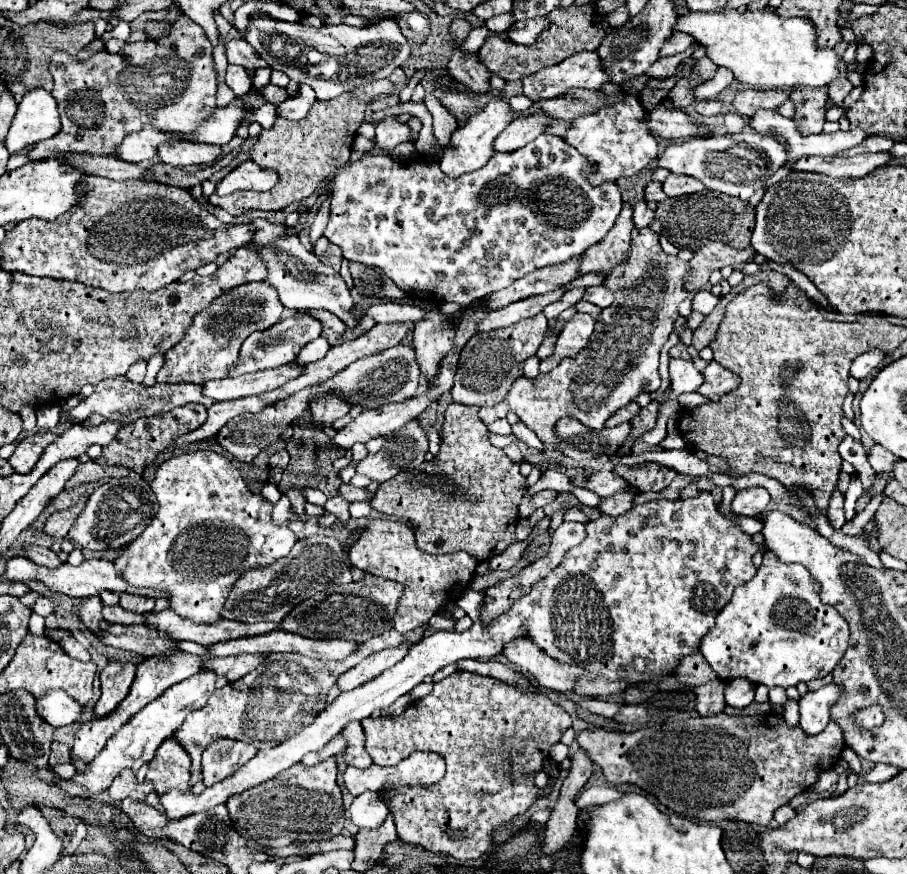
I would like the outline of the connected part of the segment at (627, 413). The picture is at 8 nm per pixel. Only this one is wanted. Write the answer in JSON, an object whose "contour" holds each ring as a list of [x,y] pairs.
{"contour":[[[636,402],[620,408],[616,414],[612,414],[608,420],[606,420],[606,426],[618,426],[618,424],[624,424],[624,422],[630,422],[630,418],[640,410],[640,406]]]}

